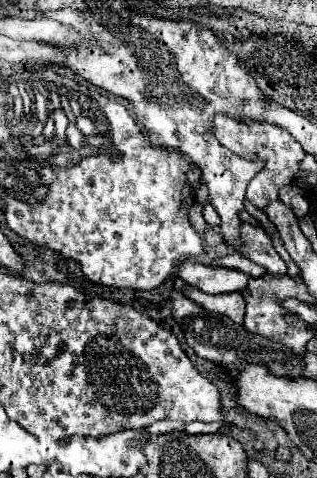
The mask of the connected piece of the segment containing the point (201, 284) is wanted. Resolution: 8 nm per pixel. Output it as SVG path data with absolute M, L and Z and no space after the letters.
M182 261L182 265L178 265L178 277L184 279L188 285L210 295L242 291L246 289L246 283L250 279L246 273L236 269L212 267L212 265L192 263L192 261Z

